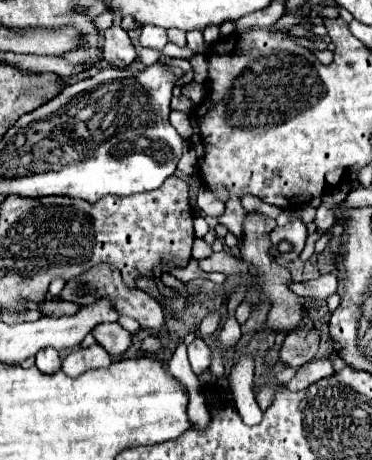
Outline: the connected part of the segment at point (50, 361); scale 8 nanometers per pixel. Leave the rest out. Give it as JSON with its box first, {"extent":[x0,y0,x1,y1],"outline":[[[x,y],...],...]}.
{"extent":[36,349,60,375],"outline":[[[42,349],[38,351],[36,355],[36,367],[46,373],[46,375],[52,375],[60,369],[60,357],[58,357],[58,351],[56,349]]]}

